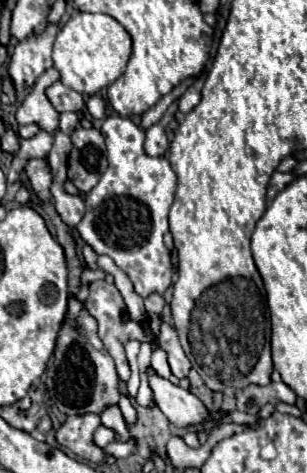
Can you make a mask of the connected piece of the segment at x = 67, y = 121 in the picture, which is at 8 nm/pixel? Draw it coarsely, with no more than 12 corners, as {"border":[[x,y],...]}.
{"border":[[76,113],[60,115],[60,131],[70,135],[78,125]]}

